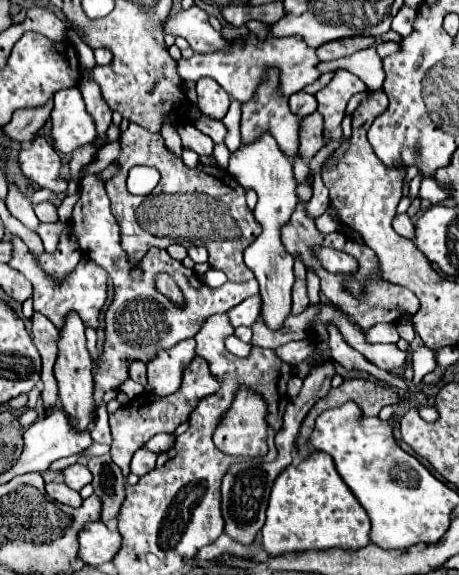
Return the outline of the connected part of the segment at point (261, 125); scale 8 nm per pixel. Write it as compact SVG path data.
M269 70L267 80L263 82L261 90L257 90L253 102L245 102L241 106L241 138L243 142L255 140L255 136L261 136L263 132L271 132L275 136L275 140L279 142L281 150L289 156L295 158L297 156L297 146L299 146L299 118L293 116L293 112L289 110L287 98L277 94L277 72Z

